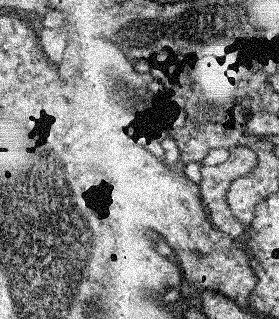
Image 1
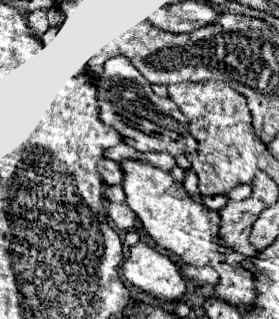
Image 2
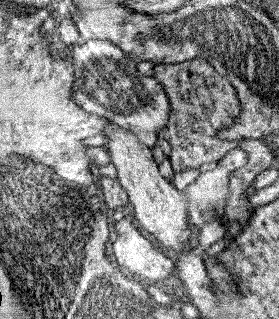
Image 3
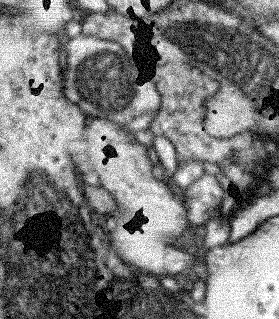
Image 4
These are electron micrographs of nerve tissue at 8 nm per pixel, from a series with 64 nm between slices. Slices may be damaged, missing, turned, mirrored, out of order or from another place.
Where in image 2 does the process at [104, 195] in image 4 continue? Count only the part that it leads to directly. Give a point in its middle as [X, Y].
[121, 215]

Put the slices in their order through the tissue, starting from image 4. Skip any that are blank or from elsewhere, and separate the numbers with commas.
4, 3, 2, 1

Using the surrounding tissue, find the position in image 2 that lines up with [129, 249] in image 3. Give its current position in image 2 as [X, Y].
[146, 266]

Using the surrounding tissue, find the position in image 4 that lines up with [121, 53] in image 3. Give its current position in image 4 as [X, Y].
[120, 51]

